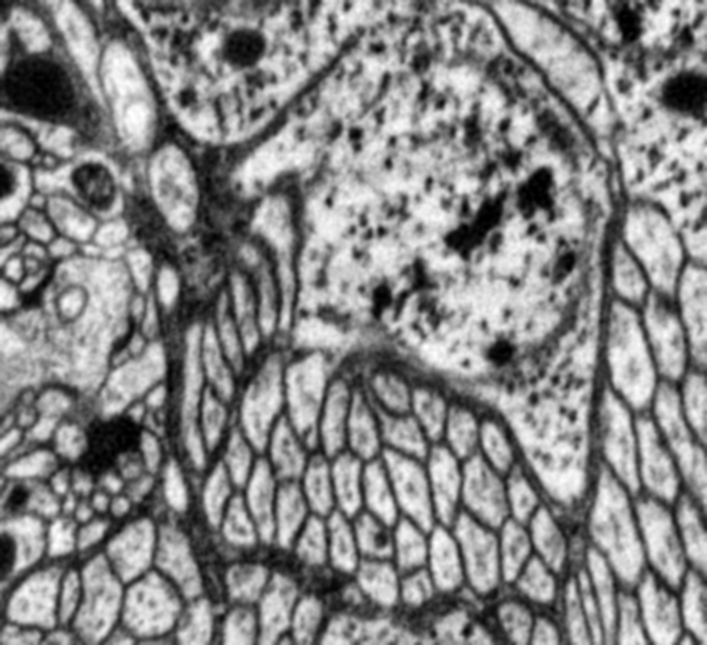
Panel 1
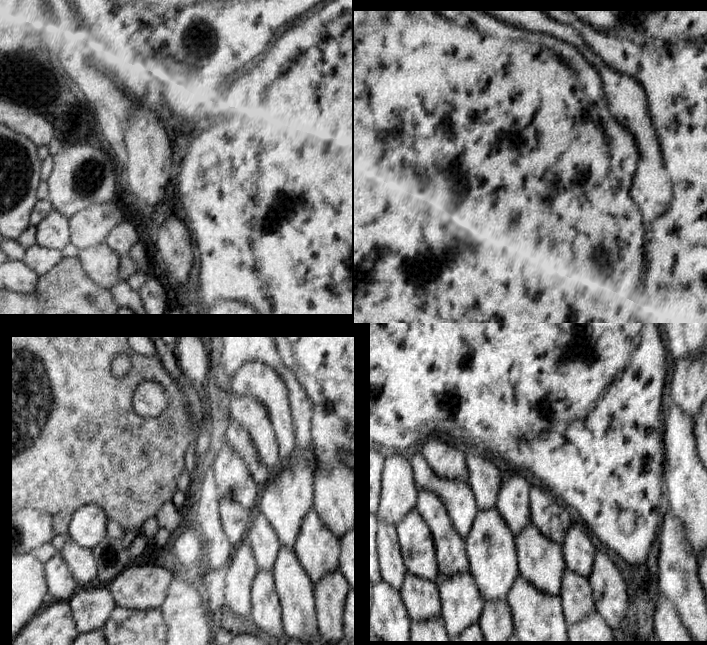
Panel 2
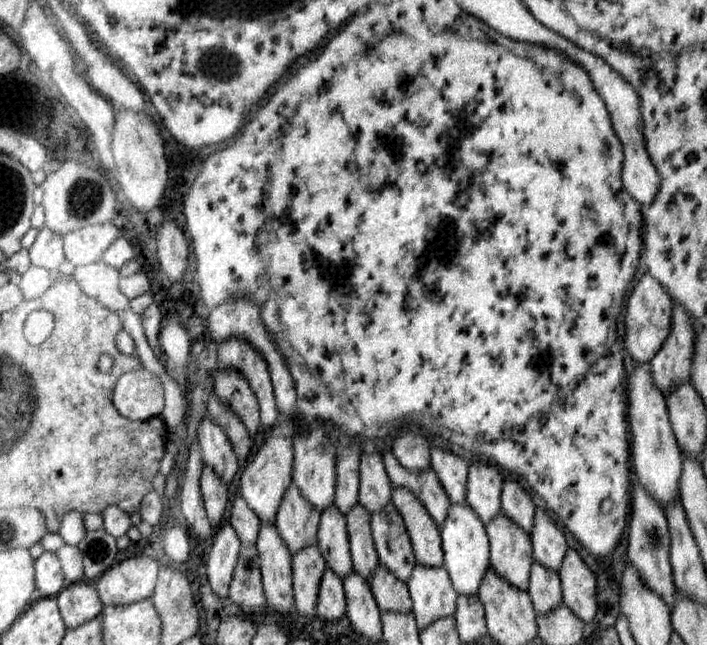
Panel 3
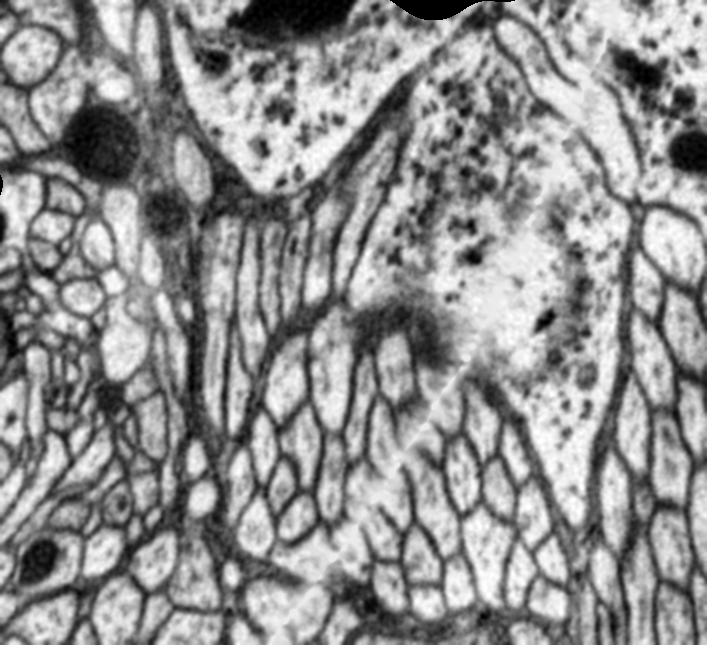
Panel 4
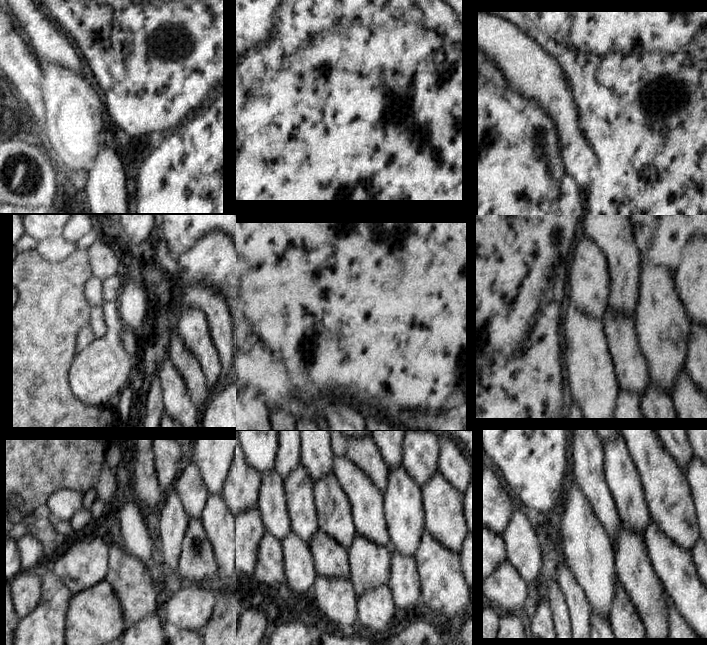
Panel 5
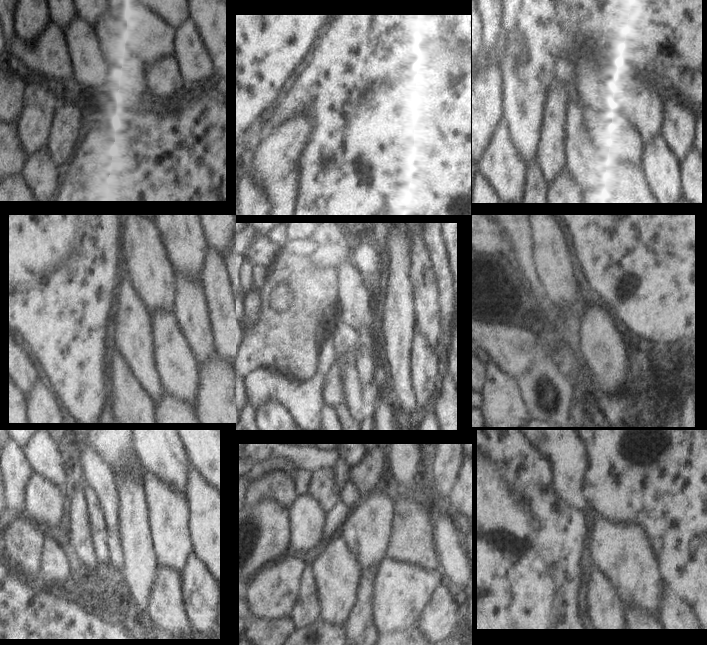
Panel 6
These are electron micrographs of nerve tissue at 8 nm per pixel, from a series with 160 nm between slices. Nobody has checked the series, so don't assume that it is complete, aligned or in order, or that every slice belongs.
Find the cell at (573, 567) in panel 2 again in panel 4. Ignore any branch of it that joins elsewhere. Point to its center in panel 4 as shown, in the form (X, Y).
(534, 522)

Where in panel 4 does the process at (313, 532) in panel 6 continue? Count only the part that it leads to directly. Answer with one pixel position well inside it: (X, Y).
(105, 548)

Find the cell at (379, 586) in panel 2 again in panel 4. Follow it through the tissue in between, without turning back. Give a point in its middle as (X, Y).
(355, 557)

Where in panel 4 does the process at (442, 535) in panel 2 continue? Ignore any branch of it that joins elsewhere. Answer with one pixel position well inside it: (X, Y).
(433, 510)

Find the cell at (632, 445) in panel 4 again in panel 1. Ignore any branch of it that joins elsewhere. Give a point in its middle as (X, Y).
(615, 419)

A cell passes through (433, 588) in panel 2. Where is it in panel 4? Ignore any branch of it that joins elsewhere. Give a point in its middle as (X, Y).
(386, 541)

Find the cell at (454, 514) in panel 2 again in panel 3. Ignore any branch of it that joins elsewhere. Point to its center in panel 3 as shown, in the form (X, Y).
(425, 484)

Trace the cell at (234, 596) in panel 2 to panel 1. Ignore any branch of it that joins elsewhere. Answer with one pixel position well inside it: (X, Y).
(217, 488)

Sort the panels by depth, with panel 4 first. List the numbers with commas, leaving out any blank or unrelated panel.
4, 6, 1, 5, 3, 2

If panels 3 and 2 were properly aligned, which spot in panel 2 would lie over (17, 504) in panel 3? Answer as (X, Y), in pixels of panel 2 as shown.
(35, 503)

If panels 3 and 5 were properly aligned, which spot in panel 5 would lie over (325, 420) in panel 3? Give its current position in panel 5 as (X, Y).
(266, 411)

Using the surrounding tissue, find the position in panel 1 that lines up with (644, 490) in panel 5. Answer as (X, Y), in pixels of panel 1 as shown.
(684, 503)

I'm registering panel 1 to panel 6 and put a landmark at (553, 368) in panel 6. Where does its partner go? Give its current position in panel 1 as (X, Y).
(112, 173)

